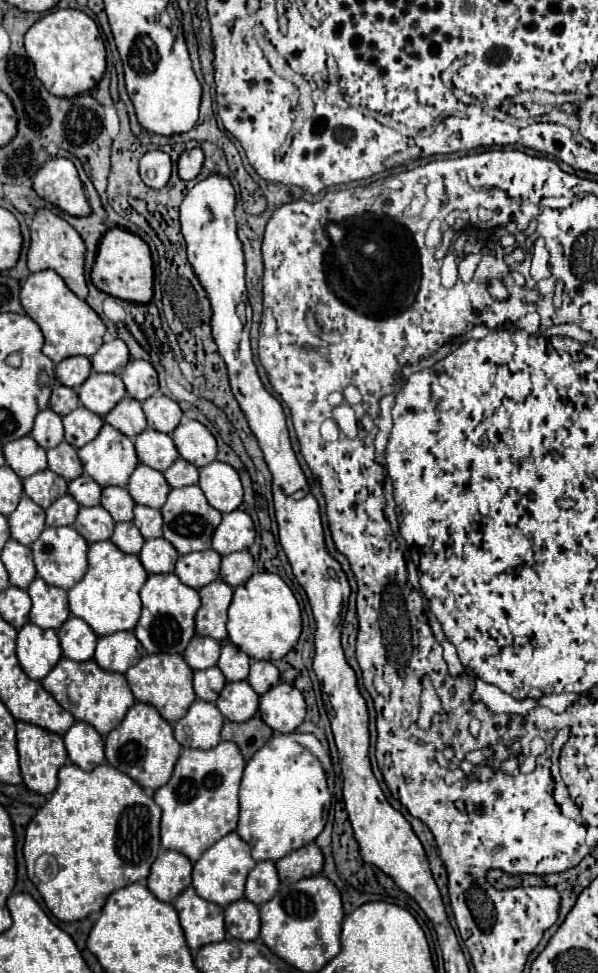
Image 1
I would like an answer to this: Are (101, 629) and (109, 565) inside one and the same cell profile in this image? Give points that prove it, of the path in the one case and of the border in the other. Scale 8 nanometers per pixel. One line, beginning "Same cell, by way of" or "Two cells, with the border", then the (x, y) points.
Same cell, by way of (103, 622)

